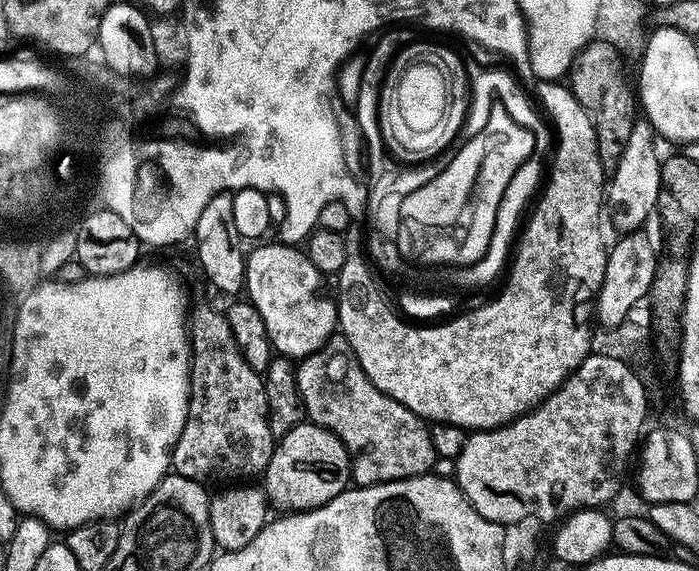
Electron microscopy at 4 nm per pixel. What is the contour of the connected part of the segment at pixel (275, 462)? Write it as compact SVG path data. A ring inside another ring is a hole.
M305 422L275 441L270 462L262 473L262 488L267 499L280 510L309 512L341 496L351 479L352 459L346 446L330 430Z

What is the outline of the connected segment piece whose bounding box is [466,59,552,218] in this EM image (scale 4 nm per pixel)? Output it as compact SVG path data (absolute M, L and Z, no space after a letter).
M468 60L466 67L468 69L468 81L470 87L470 100L491 100L495 101L495 98L502 103L502 106L507 110L507 114L511 117L516 124L523 126L530 130L535 135L536 151L531 159L522 165L517 170L510 180L502 199L504 200L520 200L521 208L516 208L516 214L522 218L525 210L529 207L530 201L535 197L535 194L539 191L541 184L544 180L544 173L542 174L542 166L540 164L539 155L545 152L547 146L552 142L552 132L549 125L545 122L543 115L539 112L539 109L534 109L531 97L526 96L521 83L509 72L504 70L496 70L494 68L486 68L480 63L474 60Z

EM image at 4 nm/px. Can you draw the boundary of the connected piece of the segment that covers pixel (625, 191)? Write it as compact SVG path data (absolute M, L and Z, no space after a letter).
M637 119L634 130L630 132L630 142L626 142L626 150L606 184L606 220L607 223L608 220L612 223L616 234L641 231L645 227L648 215L655 210L660 196L662 200L660 183L662 156L661 153L656 153L655 142L657 143L652 125L647 119Z

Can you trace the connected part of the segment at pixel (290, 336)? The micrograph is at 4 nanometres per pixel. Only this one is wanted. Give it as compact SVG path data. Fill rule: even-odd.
M260 242L255 245L256 248L252 253L250 251L246 256L246 267L244 269L244 283L246 285L246 294L247 299L251 301L254 307L257 308L258 312L262 316L262 320L265 322L266 326L266 334L268 335L268 340L273 349L279 355L287 356L289 358L303 358L309 356L311 352L316 352L320 349L323 344L330 339L331 336L337 331L338 321L336 319L336 302L335 299L330 295L328 297L328 292L324 289L324 281L325 277L316 268L314 262L311 261L310 257L308 257L307 251L301 250L299 247L290 245L290 244L281 244L279 242L273 242L273 244L264 244L268 242Z

